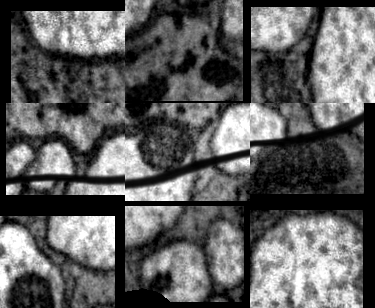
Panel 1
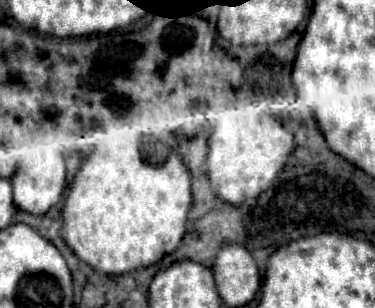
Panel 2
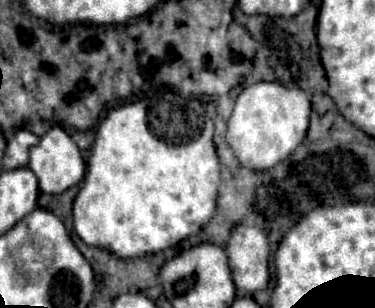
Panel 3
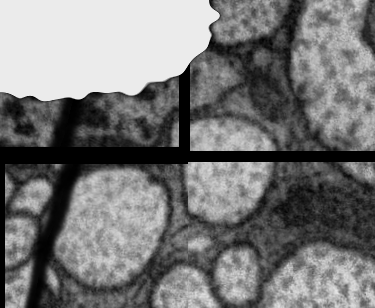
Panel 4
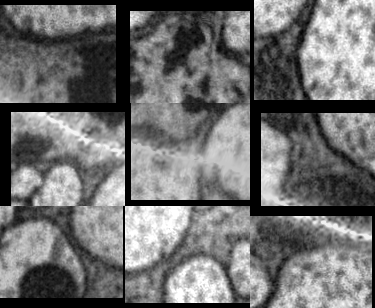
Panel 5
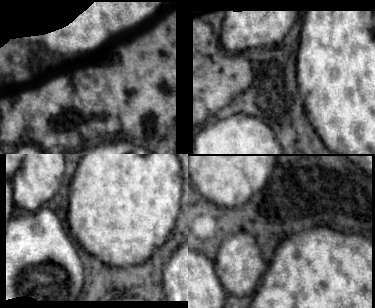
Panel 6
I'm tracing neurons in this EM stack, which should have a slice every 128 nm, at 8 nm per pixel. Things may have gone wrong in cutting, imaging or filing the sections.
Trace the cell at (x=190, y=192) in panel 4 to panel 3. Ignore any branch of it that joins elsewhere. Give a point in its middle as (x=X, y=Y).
(x=270, y=122)

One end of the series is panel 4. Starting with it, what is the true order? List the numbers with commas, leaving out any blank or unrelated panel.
4, 6, 5, 2, 1, 3

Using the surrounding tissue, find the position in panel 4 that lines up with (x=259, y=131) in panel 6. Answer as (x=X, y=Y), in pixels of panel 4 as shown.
(x=251, y=125)

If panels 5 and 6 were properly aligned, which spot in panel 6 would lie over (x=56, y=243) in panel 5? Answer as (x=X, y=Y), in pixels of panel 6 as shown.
(x=54, y=236)

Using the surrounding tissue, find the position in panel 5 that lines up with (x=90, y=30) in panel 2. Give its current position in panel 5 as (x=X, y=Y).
(x=82, y=30)

